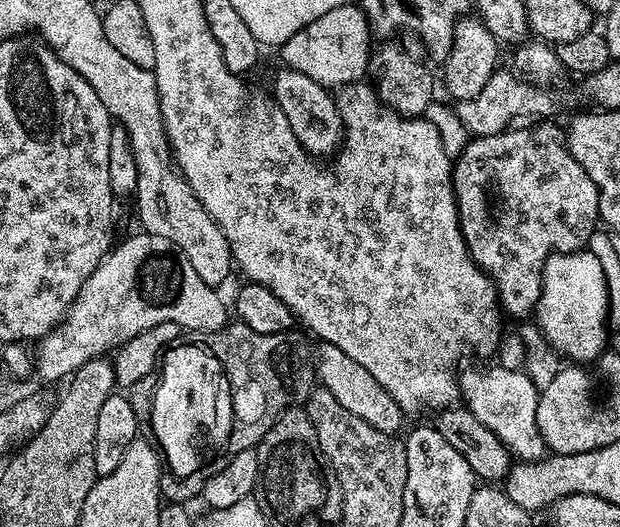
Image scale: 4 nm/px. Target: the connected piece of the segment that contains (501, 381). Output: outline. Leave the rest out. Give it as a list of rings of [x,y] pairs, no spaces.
[[[494,369],[491,373],[462,373],[460,377],[460,393],[464,401],[465,408],[473,413],[474,418],[480,423],[484,423],[488,428],[498,436],[506,444],[506,446],[513,446],[514,437],[530,436],[527,439],[526,457],[530,459],[542,459],[547,456],[548,450],[544,439],[540,435],[540,431],[536,427],[536,407],[538,406],[538,394],[540,390],[536,388],[525,372],[514,369]]]

